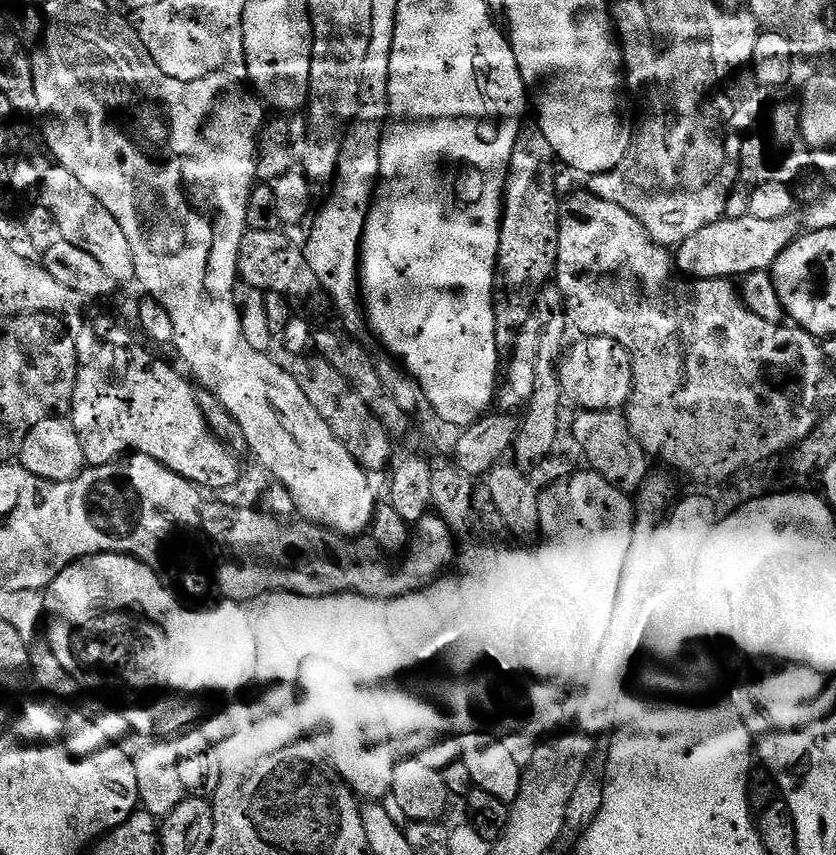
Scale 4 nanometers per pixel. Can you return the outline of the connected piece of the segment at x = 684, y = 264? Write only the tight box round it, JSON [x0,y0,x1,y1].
[674,214,802,280]

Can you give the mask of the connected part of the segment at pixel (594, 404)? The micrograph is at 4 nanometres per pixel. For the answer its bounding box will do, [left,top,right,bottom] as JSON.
[558,336,632,412]

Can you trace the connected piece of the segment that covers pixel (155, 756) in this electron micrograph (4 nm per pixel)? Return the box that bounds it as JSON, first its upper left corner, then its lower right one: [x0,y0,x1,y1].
[94,710,186,818]

